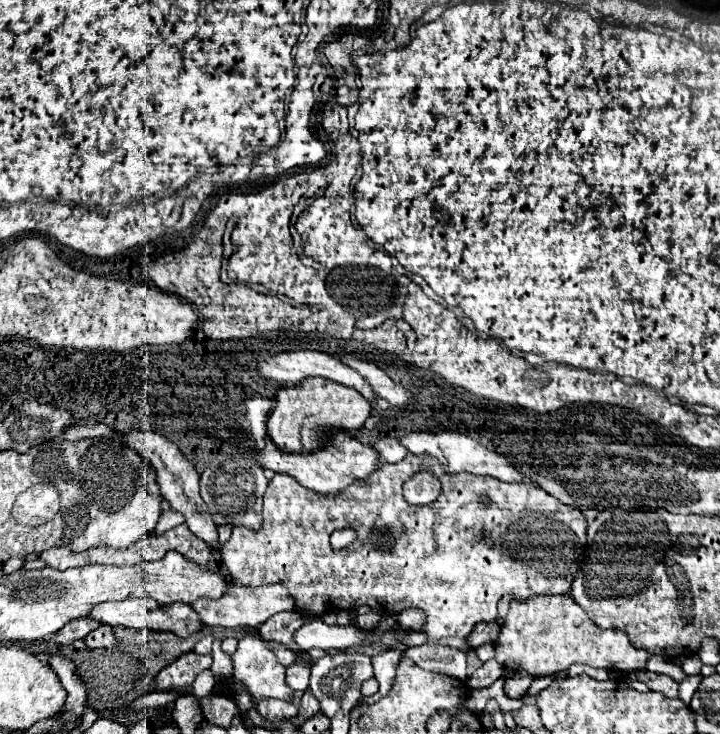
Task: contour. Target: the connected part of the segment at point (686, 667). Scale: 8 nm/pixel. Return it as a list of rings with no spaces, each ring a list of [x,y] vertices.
[[[689,655],[681,669],[685,671],[685,675],[699,675],[699,673],[701,673],[701,661],[699,661],[699,655]]]

